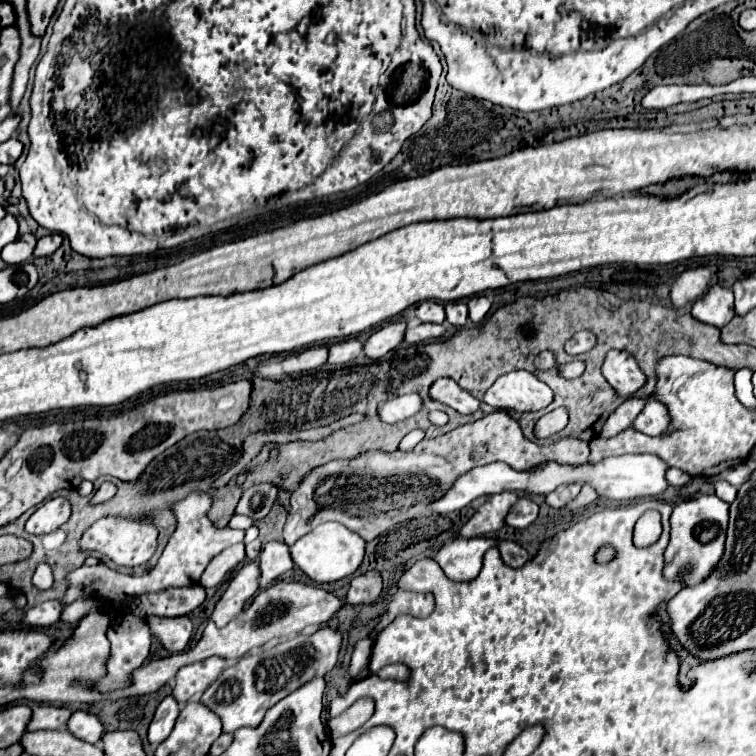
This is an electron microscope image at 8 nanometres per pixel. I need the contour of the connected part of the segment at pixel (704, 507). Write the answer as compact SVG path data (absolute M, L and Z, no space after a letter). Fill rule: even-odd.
M701 494L697 498L679 502L671 514L671 540L665 550L665 578L681 580L685 588L699 584L709 578L709 572L717 568L717 560L721 560L725 552L725 532L727 532L729 504L717 498L715 494ZM681 568L689 568L685 576L681 576Z

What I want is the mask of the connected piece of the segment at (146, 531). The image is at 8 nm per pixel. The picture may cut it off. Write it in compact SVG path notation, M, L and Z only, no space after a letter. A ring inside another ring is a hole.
M101 518L97 520L79 540L79 548L83 552L101 552L115 560L119 566L143 566L149 562L149 558L155 554L157 548L157 528L153 528L147 522L141 520L125 520L125 518Z

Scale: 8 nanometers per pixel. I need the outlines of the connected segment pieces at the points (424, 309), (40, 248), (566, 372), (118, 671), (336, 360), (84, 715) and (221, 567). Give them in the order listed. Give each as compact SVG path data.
M427 300L427 302L421 302L415 310L417 318L421 322L433 322L433 324L441 324L445 320L445 310L443 310L443 304L437 304L433 300Z
M47 234L47 236L37 240L33 256L49 256L49 254L53 254L61 246L61 242L63 242L61 234Z
M575 361L559 366L559 374L565 379L575 379L581 376L585 370L585 364L581 361Z
M125 616L119 626L111 626L107 630L107 638L111 642L111 658L107 662L107 676L97 684L101 692L121 688L129 682L129 674L139 668L149 656L151 632L145 618Z
M351 338L351 340L345 340L341 344L329 346L329 360L327 360L327 364L349 366L353 362L359 362L361 358L363 358L363 344L357 338Z
M75 710L73 716L69 718L69 724L67 724L67 730L81 738L83 742L89 742L89 744L97 744L105 732L103 724L97 720L97 716L89 714L89 712L83 712L83 710Z
M235 544L225 548L225 552L219 552L205 568L201 576L203 588L213 588L219 586L231 572L237 570L241 562L245 562L245 544Z

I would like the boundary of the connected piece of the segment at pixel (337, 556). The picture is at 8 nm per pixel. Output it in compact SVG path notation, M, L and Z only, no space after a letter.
M325 522L291 546L293 562L317 584L337 582L353 576L365 558L365 540L339 522Z

